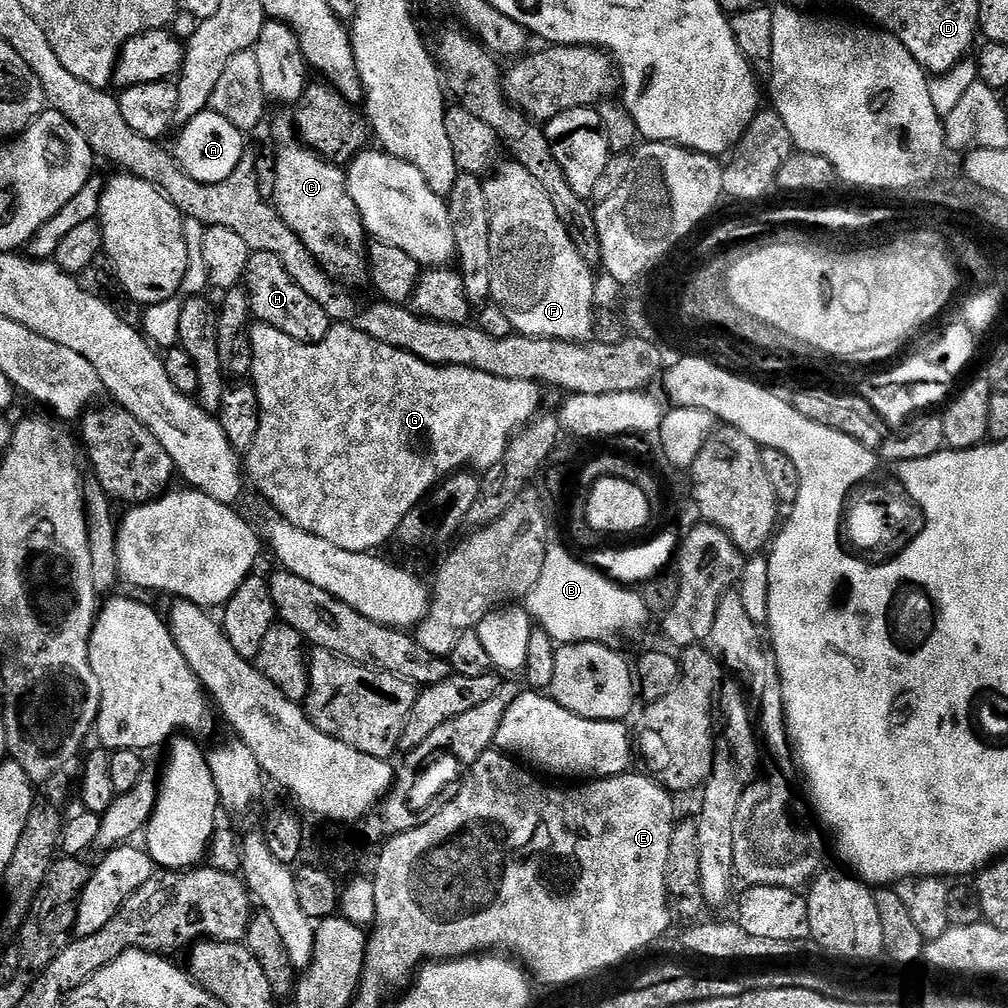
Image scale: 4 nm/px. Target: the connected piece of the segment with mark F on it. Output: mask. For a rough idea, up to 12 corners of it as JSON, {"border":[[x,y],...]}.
{"border":[[515,162],[484,180],[491,303],[587,341],[596,280]]}

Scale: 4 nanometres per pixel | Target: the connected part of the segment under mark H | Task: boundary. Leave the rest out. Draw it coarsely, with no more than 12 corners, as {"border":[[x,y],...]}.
{"border":[[251,253],[242,284],[253,317],[322,342],[326,310],[274,254]]}

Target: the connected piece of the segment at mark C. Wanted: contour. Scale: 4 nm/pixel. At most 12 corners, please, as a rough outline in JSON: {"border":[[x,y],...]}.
{"border":[[272,124],[277,214],[333,280],[369,279],[343,167]]}

